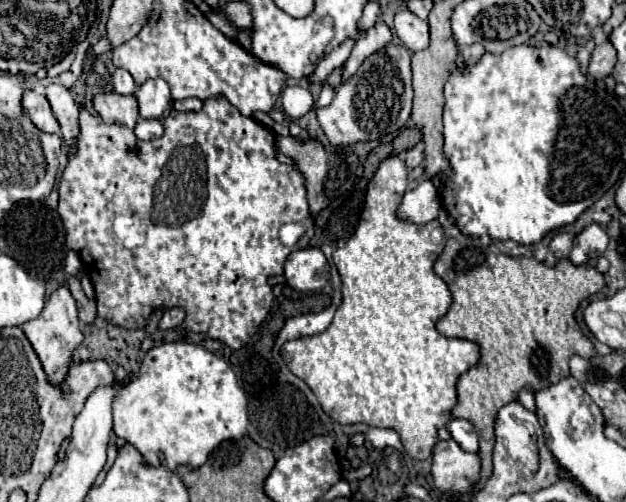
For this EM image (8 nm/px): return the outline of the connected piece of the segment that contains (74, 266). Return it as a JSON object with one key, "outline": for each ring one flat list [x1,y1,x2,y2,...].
{"outline":[[72,250,68,251,64,261,64,271,66,271,68,275,75,275,76,270,78,270,82,265,80,262,81,260,78,253]]}

